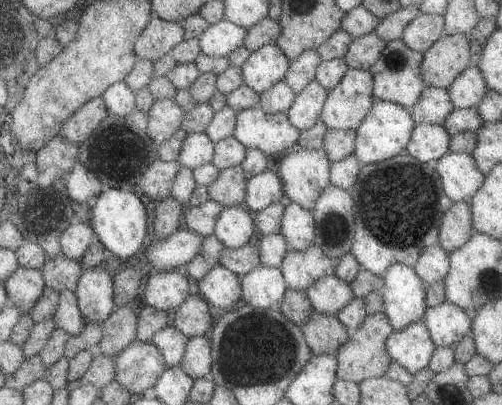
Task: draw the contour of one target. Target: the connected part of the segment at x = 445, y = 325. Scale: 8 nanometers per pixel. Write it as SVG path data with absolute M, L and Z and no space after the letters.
M446 301L426 308L420 321L425 325L435 347L446 347L469 335L472 321L464 311Z

